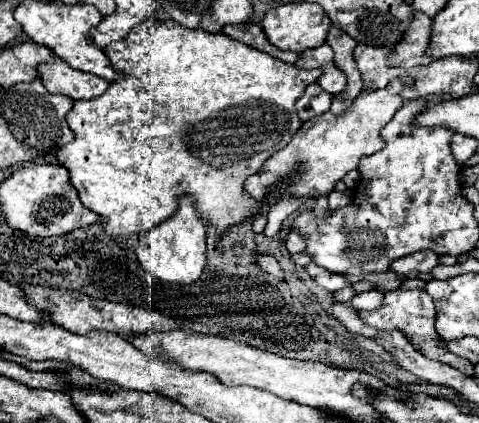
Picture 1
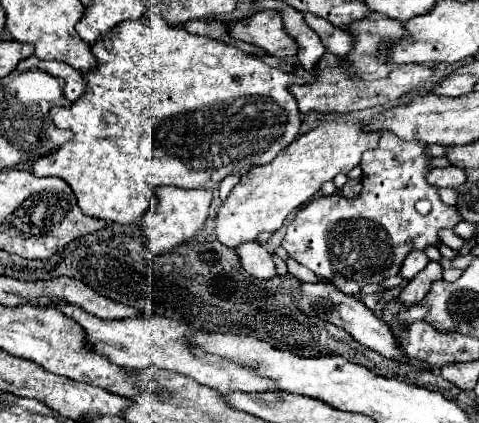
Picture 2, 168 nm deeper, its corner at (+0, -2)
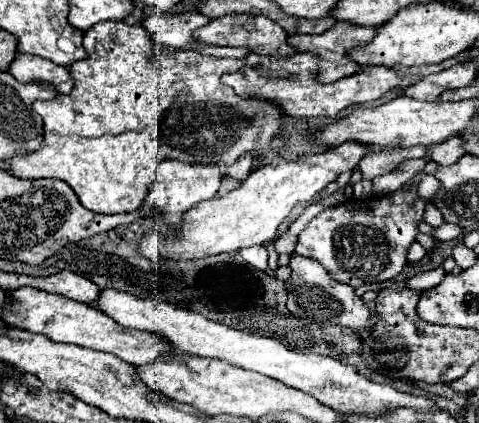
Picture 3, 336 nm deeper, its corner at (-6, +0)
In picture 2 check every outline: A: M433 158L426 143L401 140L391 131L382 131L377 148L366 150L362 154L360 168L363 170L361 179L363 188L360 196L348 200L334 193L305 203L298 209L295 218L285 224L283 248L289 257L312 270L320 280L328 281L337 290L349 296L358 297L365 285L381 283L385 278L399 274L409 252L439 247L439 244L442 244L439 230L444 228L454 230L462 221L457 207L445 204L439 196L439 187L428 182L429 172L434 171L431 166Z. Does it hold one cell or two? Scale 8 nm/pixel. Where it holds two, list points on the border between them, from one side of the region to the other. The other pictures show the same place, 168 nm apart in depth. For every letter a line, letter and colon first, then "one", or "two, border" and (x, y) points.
A: one

